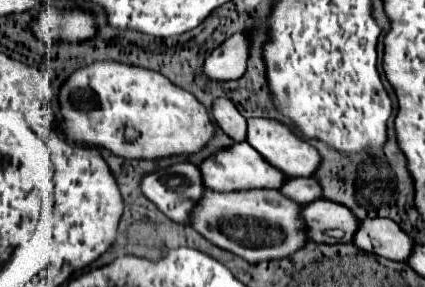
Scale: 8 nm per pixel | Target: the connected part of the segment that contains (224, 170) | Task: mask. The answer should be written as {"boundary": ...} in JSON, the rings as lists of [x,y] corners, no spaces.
{"boundary":[[[235,142],[231,148],[215,152],[199,164],[199,170],[203,176],[203,184],[217,192],[239,188],[279,188],[279,184],[283,184],[285,180],[285,176],[277,168],[271,168],[271,164],[267,164],[267,160],[263,160],[263,156],[259,156],[247,142]]]}

